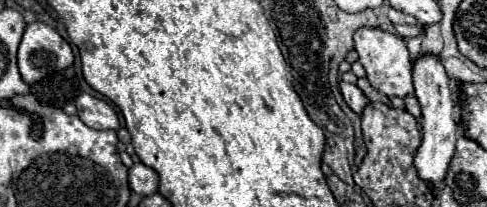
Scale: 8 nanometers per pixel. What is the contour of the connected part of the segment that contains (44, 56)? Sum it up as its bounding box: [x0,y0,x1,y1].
[17,22,73,84]

